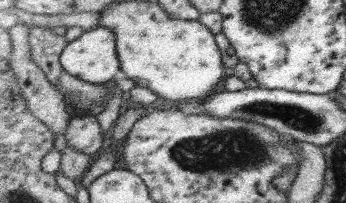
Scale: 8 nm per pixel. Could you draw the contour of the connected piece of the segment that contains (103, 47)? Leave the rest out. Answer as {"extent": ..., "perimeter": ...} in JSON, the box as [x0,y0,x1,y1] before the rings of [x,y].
{"extent":[61,26,121,84],"perimeter":[[[100,26],[84,31],[61,53],[61,64],[70,75],[92,84],[112,81],[121,69],[113,29]]]}

